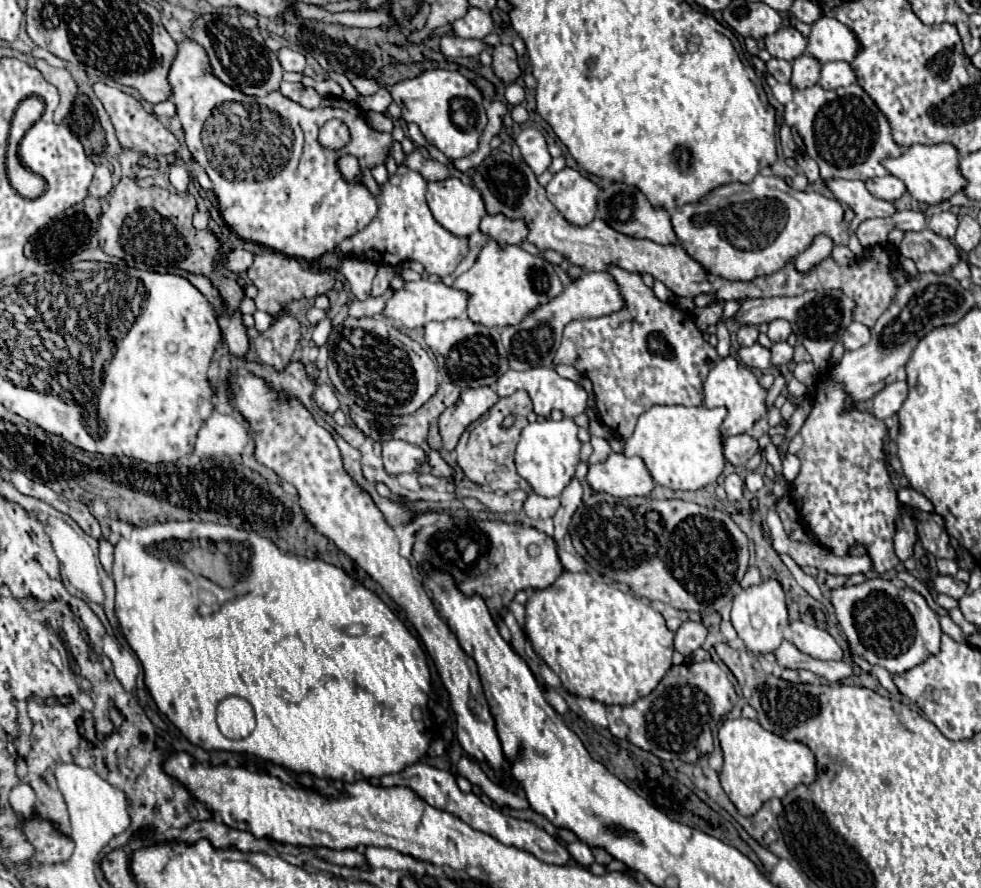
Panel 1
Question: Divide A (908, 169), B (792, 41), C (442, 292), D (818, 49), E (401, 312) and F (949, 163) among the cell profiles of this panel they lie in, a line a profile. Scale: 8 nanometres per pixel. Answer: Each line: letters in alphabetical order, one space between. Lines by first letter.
A F
B
C E
D

